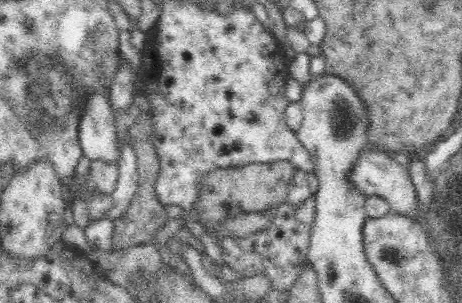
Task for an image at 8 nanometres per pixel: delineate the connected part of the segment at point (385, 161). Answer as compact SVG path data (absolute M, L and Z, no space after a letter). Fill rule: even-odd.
M363 149L353 165L345 171L341 181L345 182L349 189L357 190L363 196L382 195L389 202L392 211L410 215L413 219L417 219L420 213L421 205L415 200L417 193L408 168L396 163L390 155Z

